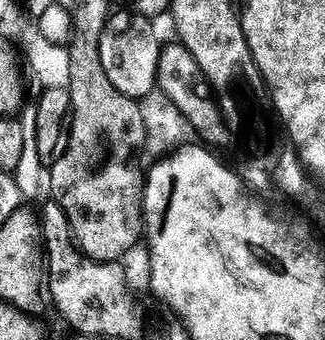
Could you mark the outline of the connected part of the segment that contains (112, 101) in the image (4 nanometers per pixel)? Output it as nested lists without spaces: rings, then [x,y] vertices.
[[[81,40],[77,42],[75,50],[68,50],[70,58],[70,80],[68,84],[69,91],[69,109],[71,117],[69,120],[69,139],[67,140],[67,152],[63,152],[63,156],[59,156],[59,160],[55,160],[55,164],[48,167],[49,186],[53,190],[57,190],[56,197],[59,199],[59,208],[65,213],[65,219],[69,221],[69,233],[77,247],[86,258],[94,258],[96,262],[116,262],[122,256],[123,252],[127,252],[127,248],[138,245],[143,238],[143,223],[141,220],[141,192],[143,189],[142,171],[137,171],[137,166],[133,163],[133,157],[145,145],[145,129],[143,128],[143,112],[141,111],[141,103],[136,98],[129,98],[123,92],[119,92],[119,88],[115,88],[115,84],[111,84],[111,80],[107,80],[107,72],[103,72],[103,64],[99,58],[95,58],[95,44],[83,46]]]

